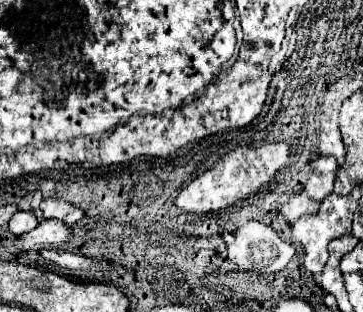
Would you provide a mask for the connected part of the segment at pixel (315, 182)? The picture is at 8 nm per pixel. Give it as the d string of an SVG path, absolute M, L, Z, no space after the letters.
M319 157L315 161L313 173L305 185L305 193L313 201L323 201L327 195L333 193L333 181L337 173L337 161L335 157Z

